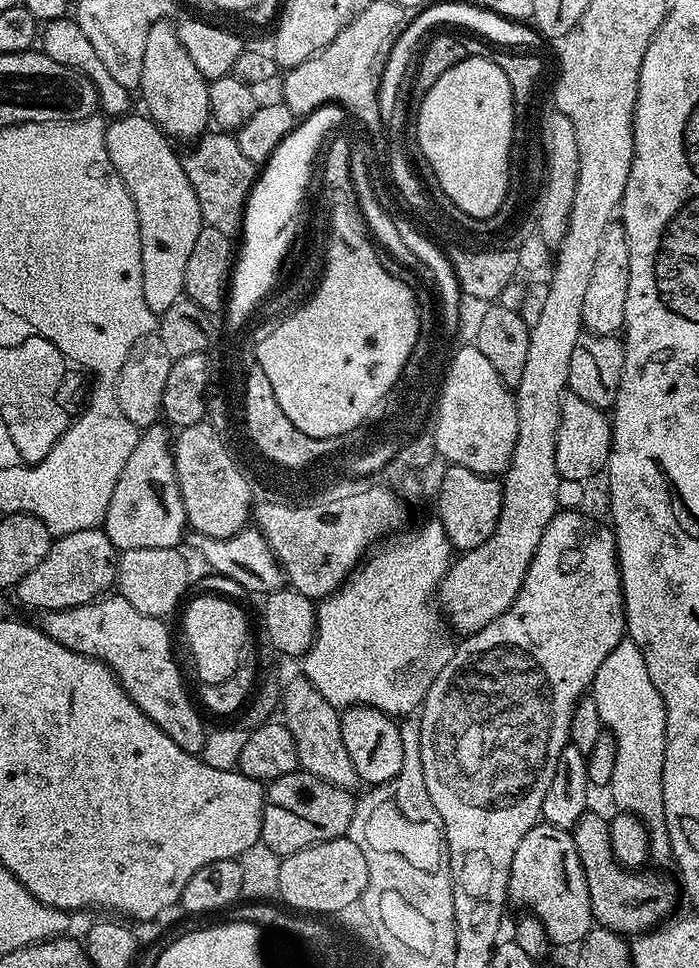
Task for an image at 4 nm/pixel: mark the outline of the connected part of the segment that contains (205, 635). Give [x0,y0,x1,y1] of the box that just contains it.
[184,596,250,684]

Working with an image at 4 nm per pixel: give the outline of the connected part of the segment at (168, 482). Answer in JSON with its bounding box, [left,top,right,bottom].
[102,422,188,552]

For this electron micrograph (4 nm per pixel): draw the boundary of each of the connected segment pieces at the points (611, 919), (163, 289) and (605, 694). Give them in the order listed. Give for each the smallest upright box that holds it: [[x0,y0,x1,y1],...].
[[571,811,677,938],[105,115,206,314],[590,640,672,864]]

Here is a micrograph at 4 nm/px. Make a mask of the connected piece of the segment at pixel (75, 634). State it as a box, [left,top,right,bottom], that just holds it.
[43,595,208,754]

